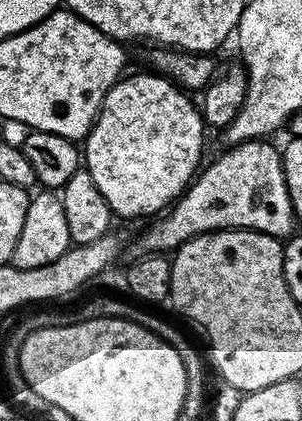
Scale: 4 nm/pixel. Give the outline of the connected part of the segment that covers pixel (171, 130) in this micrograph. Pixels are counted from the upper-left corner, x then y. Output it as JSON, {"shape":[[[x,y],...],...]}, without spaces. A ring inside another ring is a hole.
{"shape":[[[127,74],[111,87],[98,110],[94,128],[84,140],[84,170],[92,173],[92,181],[96,181],[96,189],[104,193],[104,201],[108,201],[111,212],[126,219],[138,219],[141,215],[154,217],[165,212],[190,186],[203,162],[204,120],[195,100],[193,103],[190,100],[193,98],[169,78],[149,74]]]}

